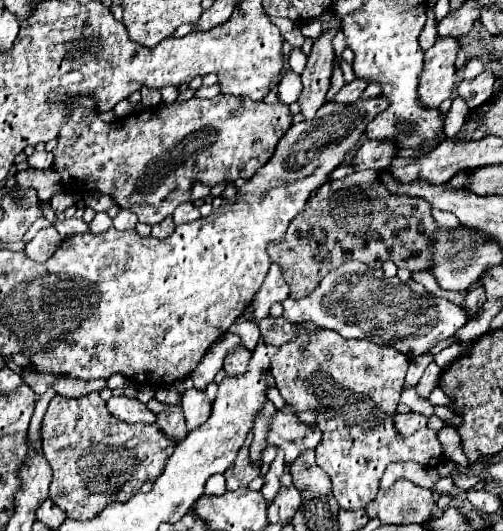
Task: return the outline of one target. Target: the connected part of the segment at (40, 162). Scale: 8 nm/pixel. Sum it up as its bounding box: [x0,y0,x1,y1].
[27,150,53,168]

